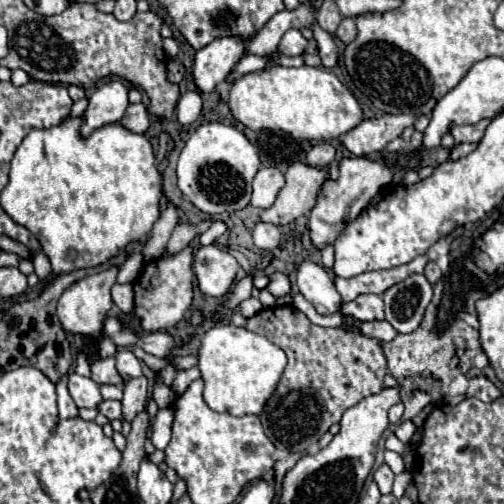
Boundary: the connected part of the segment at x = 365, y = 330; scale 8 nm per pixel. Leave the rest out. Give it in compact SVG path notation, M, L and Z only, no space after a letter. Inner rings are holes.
M356 321L354 325L362 335L378 339L378 341L392 341L396 337L396 329L388 321Z

